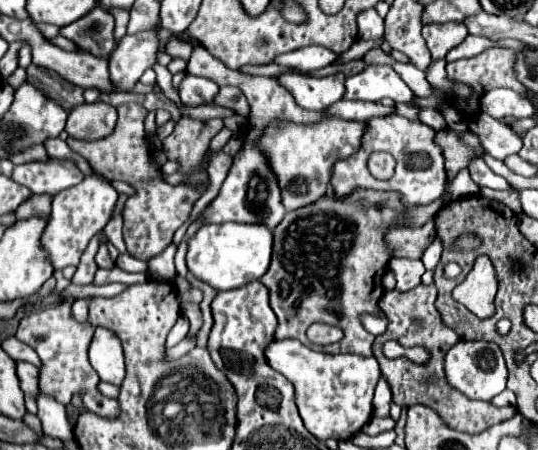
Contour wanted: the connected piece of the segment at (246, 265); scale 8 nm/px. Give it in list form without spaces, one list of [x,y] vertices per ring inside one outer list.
[[[208,224],[202,226],[190,240],[186,264],[194,278],[212,286],[214,290],[240,288],[252,280],[260,280],[270,264],[270,238],[272,230],[258,224]]]

